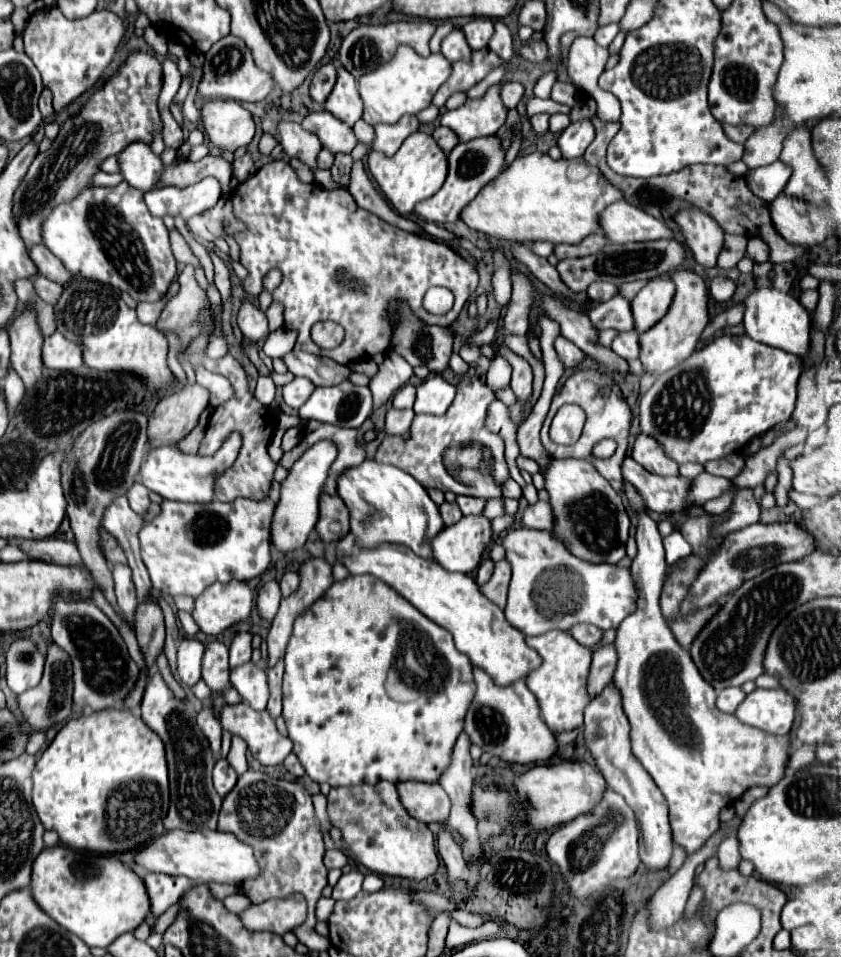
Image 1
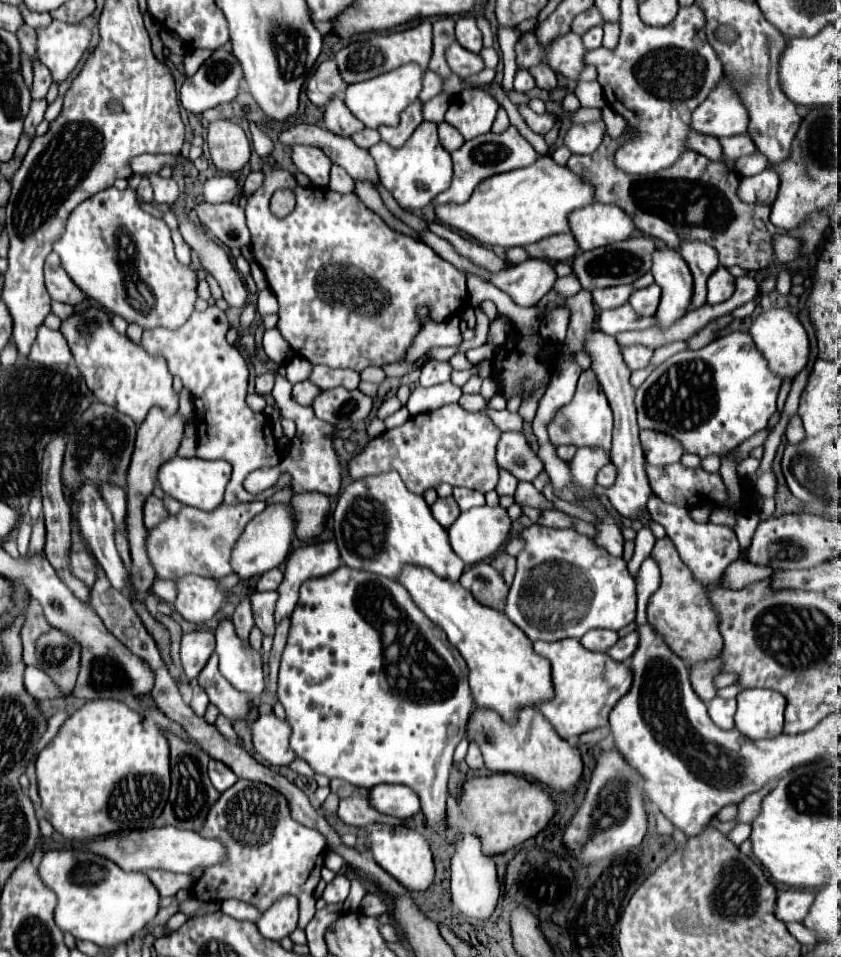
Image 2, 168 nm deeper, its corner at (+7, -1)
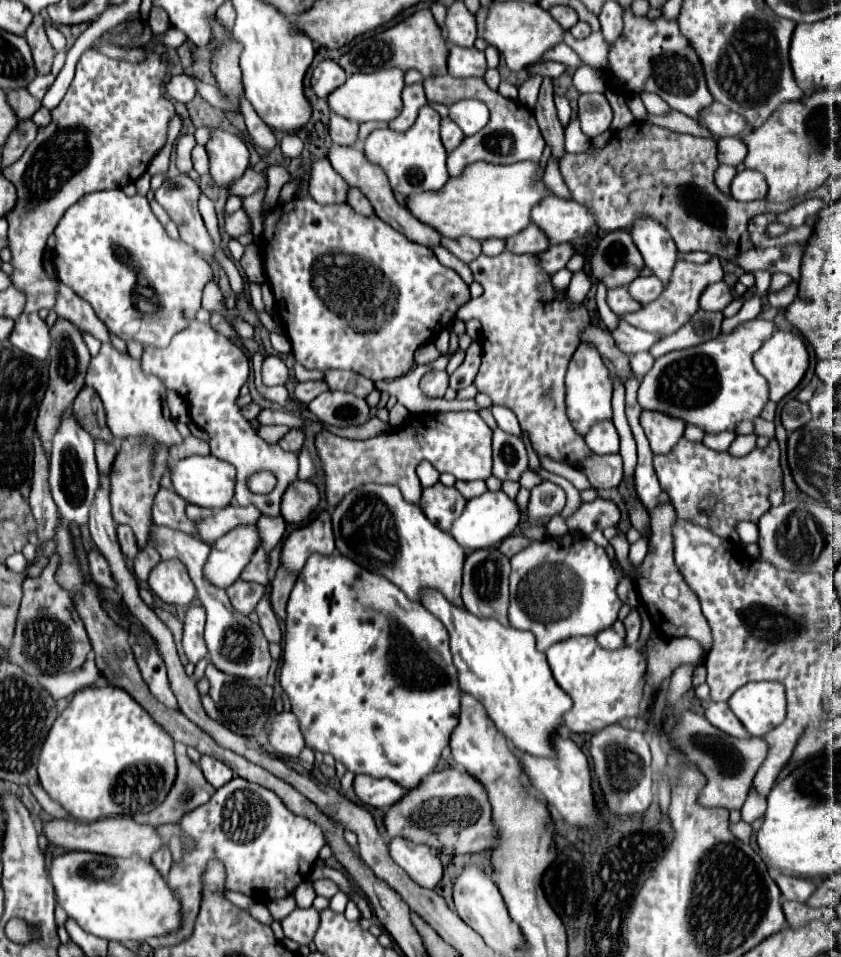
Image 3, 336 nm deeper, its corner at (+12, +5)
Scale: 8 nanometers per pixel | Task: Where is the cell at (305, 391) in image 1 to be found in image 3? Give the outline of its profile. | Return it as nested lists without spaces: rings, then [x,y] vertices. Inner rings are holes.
[[[314,380],[314,382],[302,382],[302,384],[296,384],[294,388],[294,398],[302,404],[308,404],[310,400],[314,400],[318,394],[326,392],[328,390],[328,384],[324,384],[324,380]]]

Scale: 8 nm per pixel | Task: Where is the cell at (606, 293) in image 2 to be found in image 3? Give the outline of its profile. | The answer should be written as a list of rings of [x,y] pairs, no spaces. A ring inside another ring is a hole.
[[[628,286],[608,288],[606,302],[612,308],[612,312],[616,312],[616,314],[620,314],[620,312],[634,312],[636,308],[640,308],[640,304],[636,304],[636,300],[632,300],[632,296],[628,294]]]

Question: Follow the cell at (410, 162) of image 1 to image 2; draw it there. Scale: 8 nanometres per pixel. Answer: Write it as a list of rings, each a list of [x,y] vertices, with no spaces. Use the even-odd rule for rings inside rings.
[[[423,122],[413,132],[413,136],[405,142],[405,146],[393,148],[387,142],[379,142],[369,148],[369,154],[377,162],[381,184],[393,194],[393,198],[405,210],[425,208],[437,194],[441,194],[449,188],[449,182],[453,178],[451,156],[439,144],[437,124],[433,124],[433,122]]]

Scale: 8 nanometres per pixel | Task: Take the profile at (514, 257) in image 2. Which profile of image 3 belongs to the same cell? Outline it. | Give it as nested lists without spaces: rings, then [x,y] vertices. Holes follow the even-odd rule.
[[[490,238],[490,240],[484,240],[484,242],[482,242],[482,250],[484,250],[484,254],[488,254],[488,256],[498,256],[498,254],[502,254],[502,252],[506,250],[506,242],[504,242],[504,240]]]

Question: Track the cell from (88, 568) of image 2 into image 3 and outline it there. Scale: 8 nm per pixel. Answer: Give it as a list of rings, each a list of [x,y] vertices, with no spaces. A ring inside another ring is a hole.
[[[86,552],[86,560],[88,560],[88,574],[92,578],[92,582],[100,588],[116,588],[108,562],[104,560],[104,556],[100,556],[100,552]]]

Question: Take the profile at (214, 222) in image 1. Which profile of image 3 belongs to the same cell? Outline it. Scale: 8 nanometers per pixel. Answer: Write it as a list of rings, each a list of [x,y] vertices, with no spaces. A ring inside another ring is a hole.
[[[240,208],[236,212],[224,212],[224,230],[232,236],[232,238],[238,238],[240,234],[248,232],[250,230],[250,220],[246,216],[246,212]]]

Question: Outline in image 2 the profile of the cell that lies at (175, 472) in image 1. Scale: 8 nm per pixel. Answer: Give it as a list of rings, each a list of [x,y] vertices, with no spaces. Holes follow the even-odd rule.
[[[175,456],[161,466],[157,478],[159,478],[161,488],[167,494],[171,494],[171,498],[209,512],[209,510],[215,510],[217,506],[223,504],[225,486],[231,478],[231,466],[225,460],[203,460],[203,458]]]

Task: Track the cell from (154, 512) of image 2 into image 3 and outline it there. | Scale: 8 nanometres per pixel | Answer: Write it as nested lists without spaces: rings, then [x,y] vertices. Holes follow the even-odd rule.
[[[160,488],[158,494],[154,496],[154,504],[152,504],[152,522],[156,526],[168,526],[168,528],[190,534],[192,520],[186,518],[184,506],[186,506],[186,500],[180,498],[174,490]]]

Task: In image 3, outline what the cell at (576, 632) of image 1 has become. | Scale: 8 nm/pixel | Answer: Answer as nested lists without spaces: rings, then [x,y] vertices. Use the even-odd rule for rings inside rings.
[[[616,620],[616,624],[612,624],[612,628],[606,628],[606,630],[600,630],[596,634],[596,642],[602,646],[602,648],[608,648],[608,650],[614,650],[614,648],[620,648],[624,644],[624,626],[620,620]]]

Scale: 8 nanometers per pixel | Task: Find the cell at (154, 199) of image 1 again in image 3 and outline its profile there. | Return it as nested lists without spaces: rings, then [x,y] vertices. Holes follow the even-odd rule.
[[[248,168],[248,170],[244,172],[242,178],[234,180],[234,182],[230,184],[228,194],[234,194],[234,196],[240,196],[240,198],[246,198],[246,196],[250,196],[252,192],[256,192],[256,190],[262,188],[262,186],[266,186],[266,176],[262,176],[260,172],[254,172],[252,168]]]

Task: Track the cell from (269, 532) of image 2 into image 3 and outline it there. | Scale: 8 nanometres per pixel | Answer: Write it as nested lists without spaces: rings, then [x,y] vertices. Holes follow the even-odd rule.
[[[258,524],[236,526],[212,546],[208,564],[204,566],[204,576],[208,576],[212,584],[228,588],[240,578],[242,570],[250,564],[256,548],[260,548]]]

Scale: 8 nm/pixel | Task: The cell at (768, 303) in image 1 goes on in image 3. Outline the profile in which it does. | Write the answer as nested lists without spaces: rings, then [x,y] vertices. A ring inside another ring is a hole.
[[[776,328],[754,356],[756,370],[768,380],[770,400],[778,402],[792,392],[808,368],[808,350],[800,336]]]

